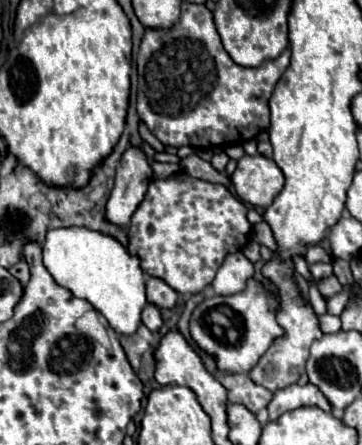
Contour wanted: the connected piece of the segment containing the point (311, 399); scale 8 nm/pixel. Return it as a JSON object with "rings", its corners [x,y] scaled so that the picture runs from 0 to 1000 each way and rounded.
{"rings":[[[815,861],[815,865],[798,865],[798,870],[787,870],[754,888],[754,897],[738,910],[743,946],[760,946],[782,928],[826,919],[826,915],[881,915],[898,928],[914,928],[909,901],[887,888],[887,879],[870,865],[848,861],[831,870]]]}

